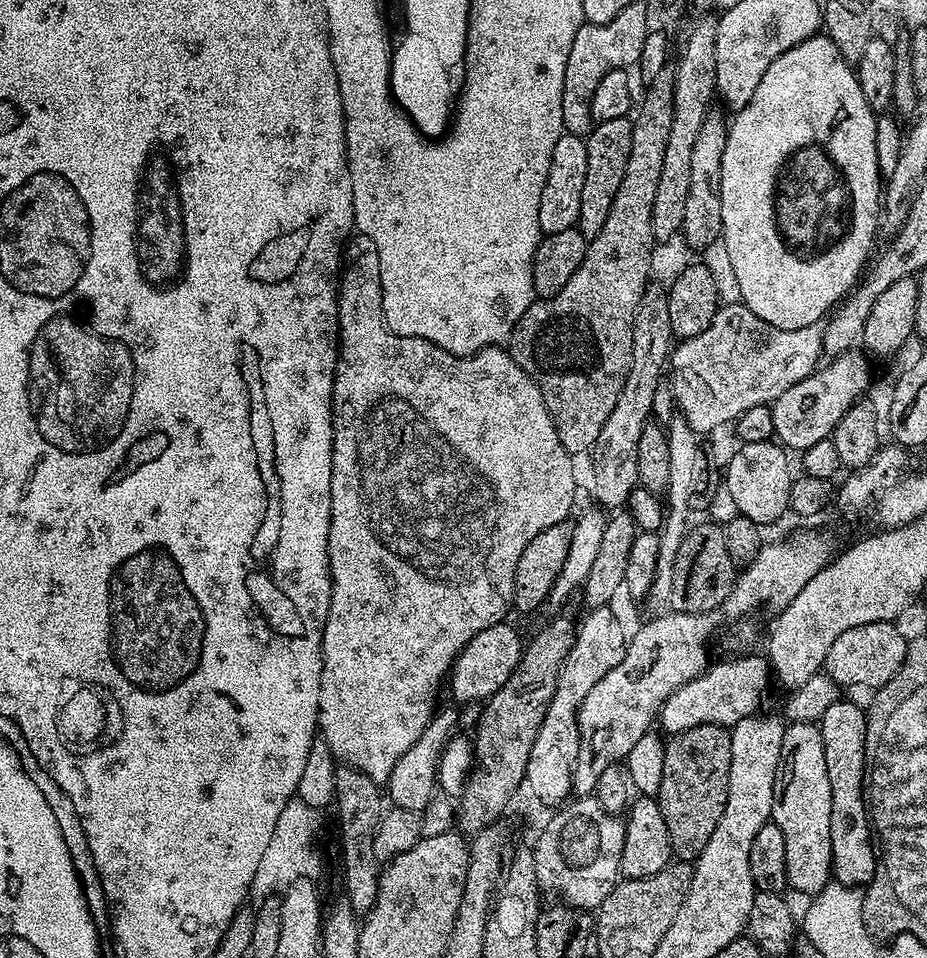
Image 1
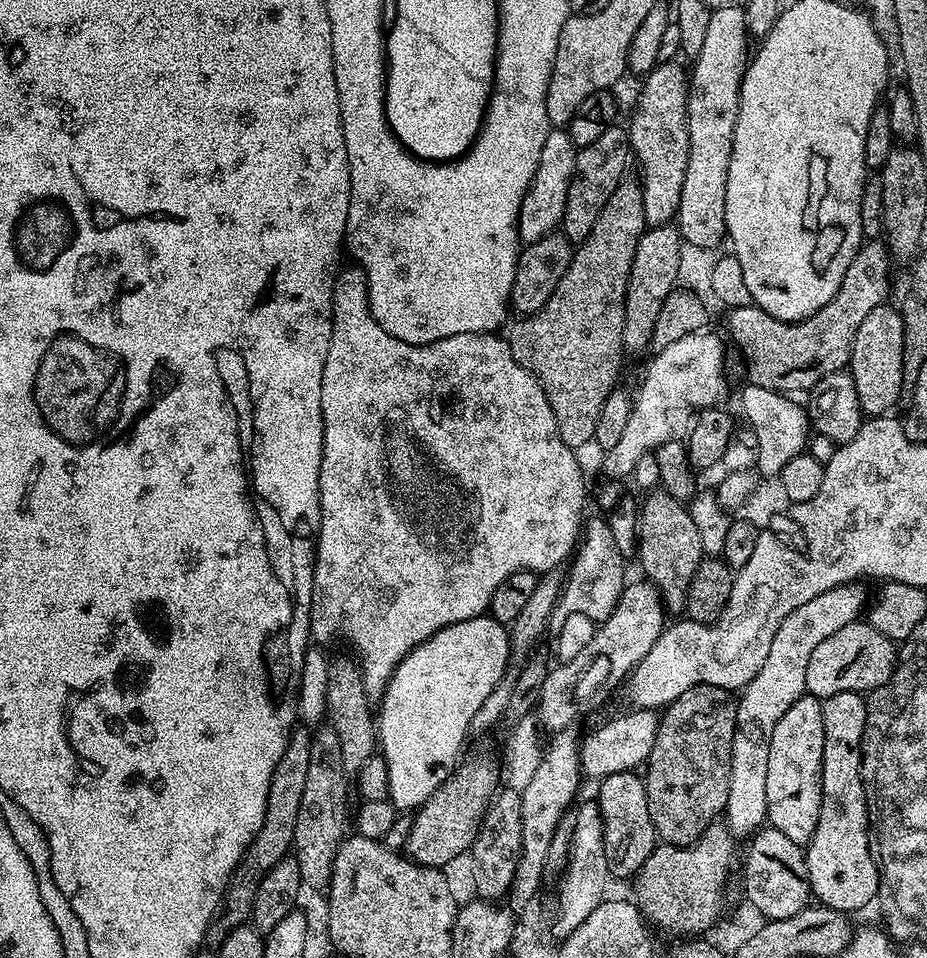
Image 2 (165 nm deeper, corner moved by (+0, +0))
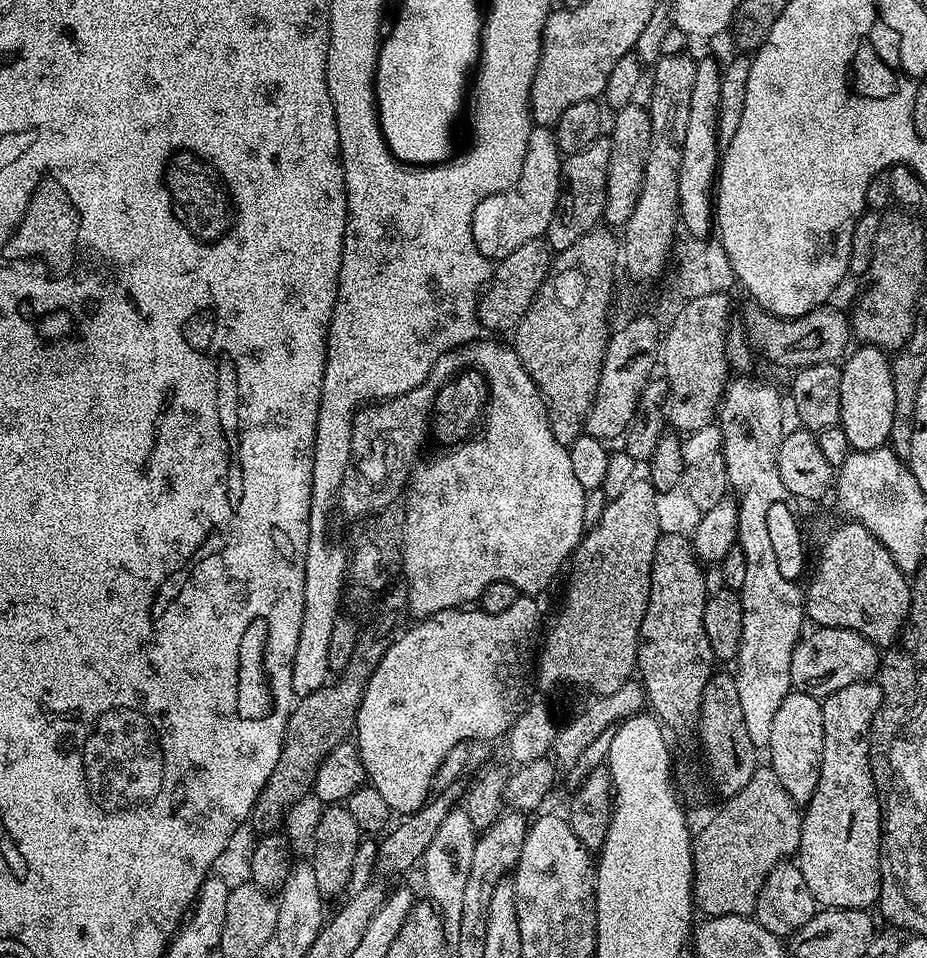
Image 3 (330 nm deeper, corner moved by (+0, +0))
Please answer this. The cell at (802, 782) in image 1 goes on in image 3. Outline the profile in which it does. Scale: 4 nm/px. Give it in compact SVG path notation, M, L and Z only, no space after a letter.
M790 691L782 698L778 714L774 714L774 726L770 729L770 742L766 749L767 763L778 774L782 790L790 794L797 806L806 806L818 786L824 727L822 726L822 703L817 697Z

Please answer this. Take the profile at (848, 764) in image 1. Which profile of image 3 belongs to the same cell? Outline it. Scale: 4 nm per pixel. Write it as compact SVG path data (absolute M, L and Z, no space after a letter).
M867 679L846 686L834 694L823 697L822 700L824 745L820 777L810 802L802 812L798 867L802 870L802 878L806 878L806 886L810 886L810 894L814 894L817 905L824 908L868 910L880 899L880 825L882 821L880 794L876 791L870 770L868 735L872 733L872 723L883 697L879 683Z

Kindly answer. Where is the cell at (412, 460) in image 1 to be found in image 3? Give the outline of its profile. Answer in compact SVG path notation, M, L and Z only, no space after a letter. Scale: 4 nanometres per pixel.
M477 338L455 352L447 352L438 358L435 367L437 373L448 372L444 374L455 373L461 366L471 366L484 373L484 379L488 382L488 399L482 416L484 433L477 440L469 444L457 443L451 450L441 451L444 452L441 456L425 464L416 464L424 436L426 440L430 432L430 409L438 391L437 381L432 378L393 400L381 400L361 407L352 419L352 455L356 458L373 456L376 459L376 472L380 476L374 477L369 484L364 480L345 479L340 487L338 504L351 518L369 515L389 503L387 492L391 484L400 488L408 480L408 497L402 508L402 576L408 579L408 610L416 618L433 616L447 608L459 608L479 601L482 590L486 590L486 586L495 580L510 582L517 593L539 597L540 592L551 586L560 567L562 572L569 563L572 552L579 546L586 531L586 489L578 483L578 477L570 466L567 447L560 444L550 430L548 411L534 378L530 378L522 366L515 347L508 345L507 348L499 344L496 338L484 339Z

